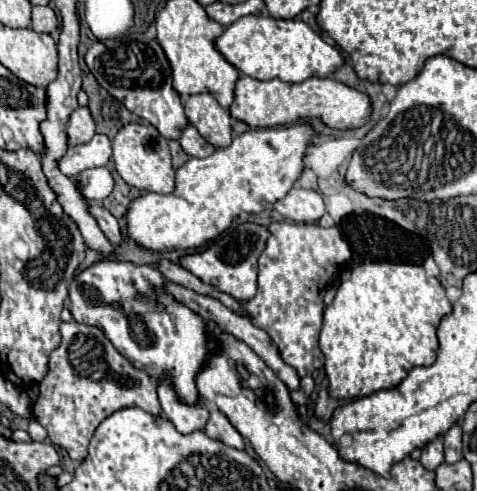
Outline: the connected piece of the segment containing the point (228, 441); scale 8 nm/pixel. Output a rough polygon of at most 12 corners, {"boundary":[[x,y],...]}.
{"boundary":[[211,411],[205,433],[243,449],[243,437],[221,411]]}

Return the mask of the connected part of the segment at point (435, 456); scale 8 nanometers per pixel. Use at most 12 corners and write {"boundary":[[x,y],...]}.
{"boundary":[[443,437],[431,441],[421,465],[435,471],[443,463]]}

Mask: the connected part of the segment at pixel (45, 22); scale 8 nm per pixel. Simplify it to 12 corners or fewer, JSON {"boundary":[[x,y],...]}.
{"boundary":[[33,7],[31,29],[51,33],[59,25],[51,7]]}

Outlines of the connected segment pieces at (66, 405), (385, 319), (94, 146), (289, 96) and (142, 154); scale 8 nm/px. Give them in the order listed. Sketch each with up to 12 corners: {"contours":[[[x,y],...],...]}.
{"contours":[[[63,321],[33,417],[83,461],[99,423],[159,415],[157,383]],[[361,263],[325,306],[333,399],[431,365],[451,311],[421,265]],[[95,135],[89,143],[67,149],[59,169],[75,177],[89,167],[107,165],[111,141]],[[241,75],[231,117],[255,129],[319,117],[361,127],[367,95],[329,77]],[[129,123],[113,139],[115,169],[139,191],[171,193],[167,139]]]}

